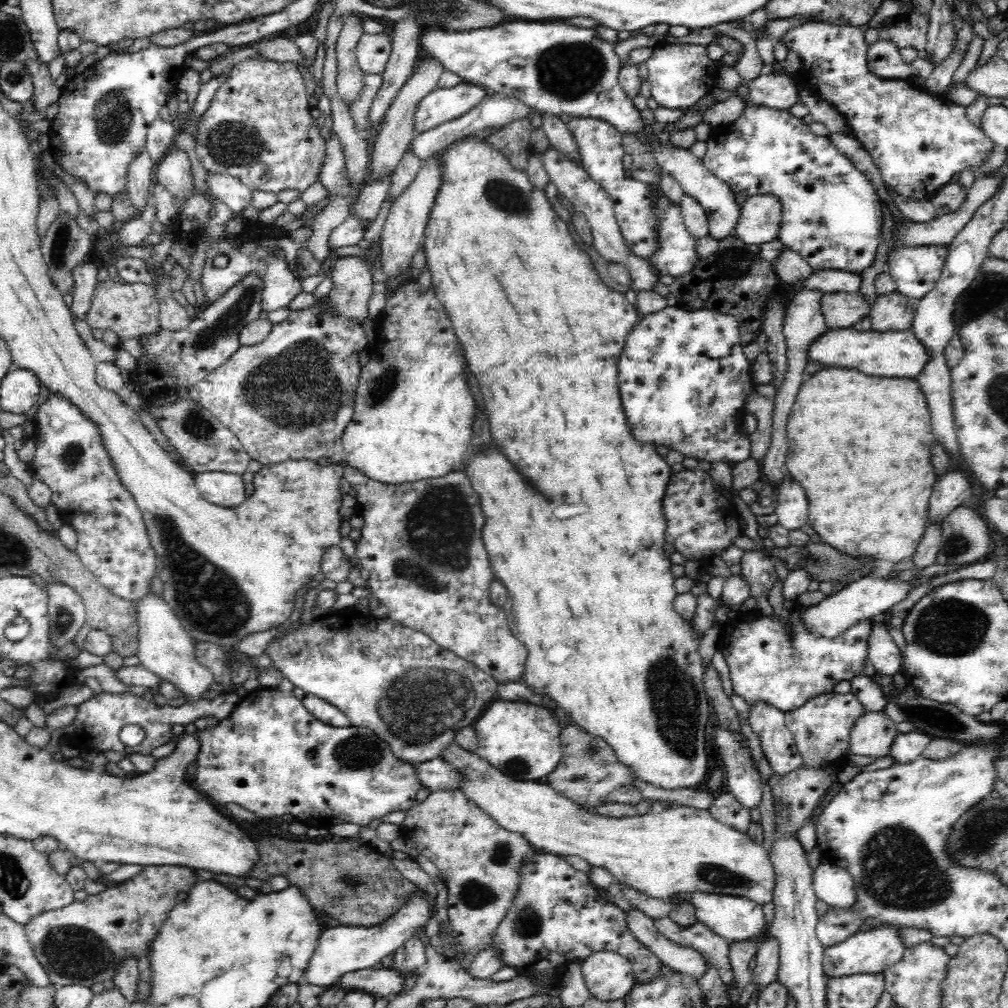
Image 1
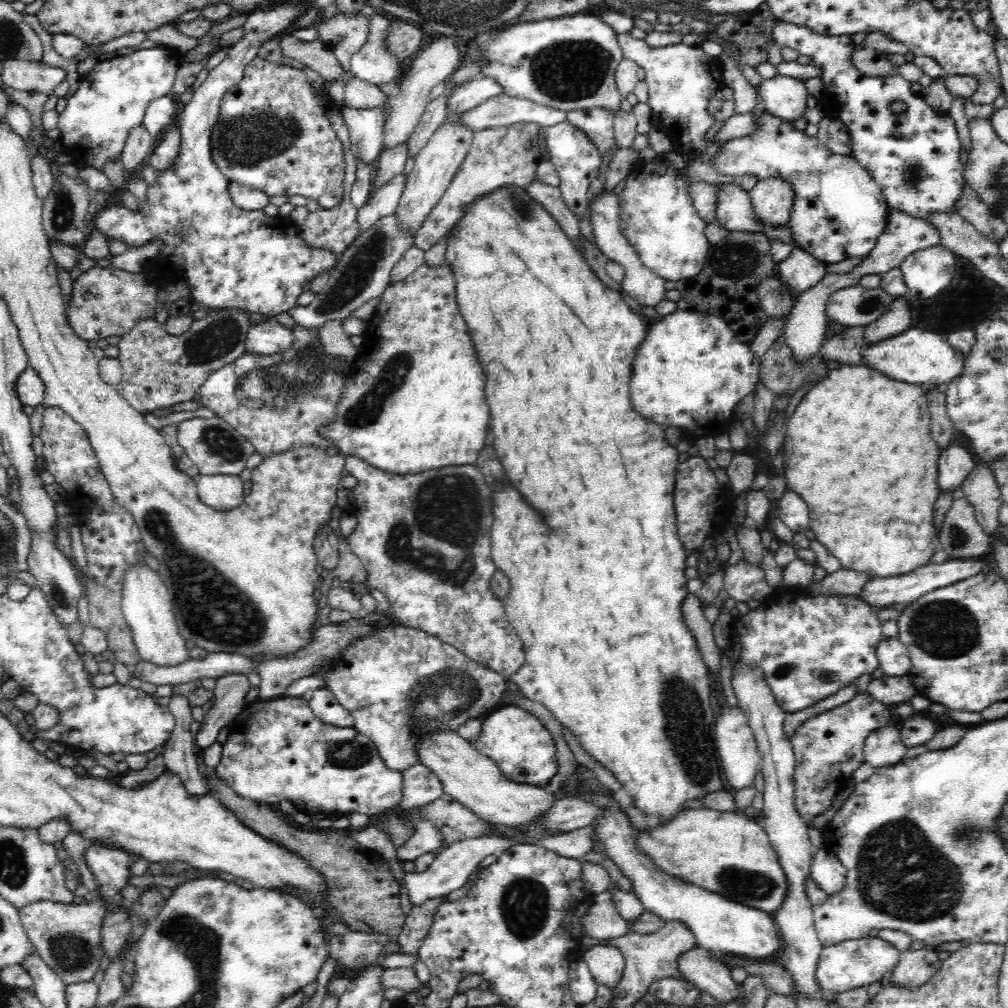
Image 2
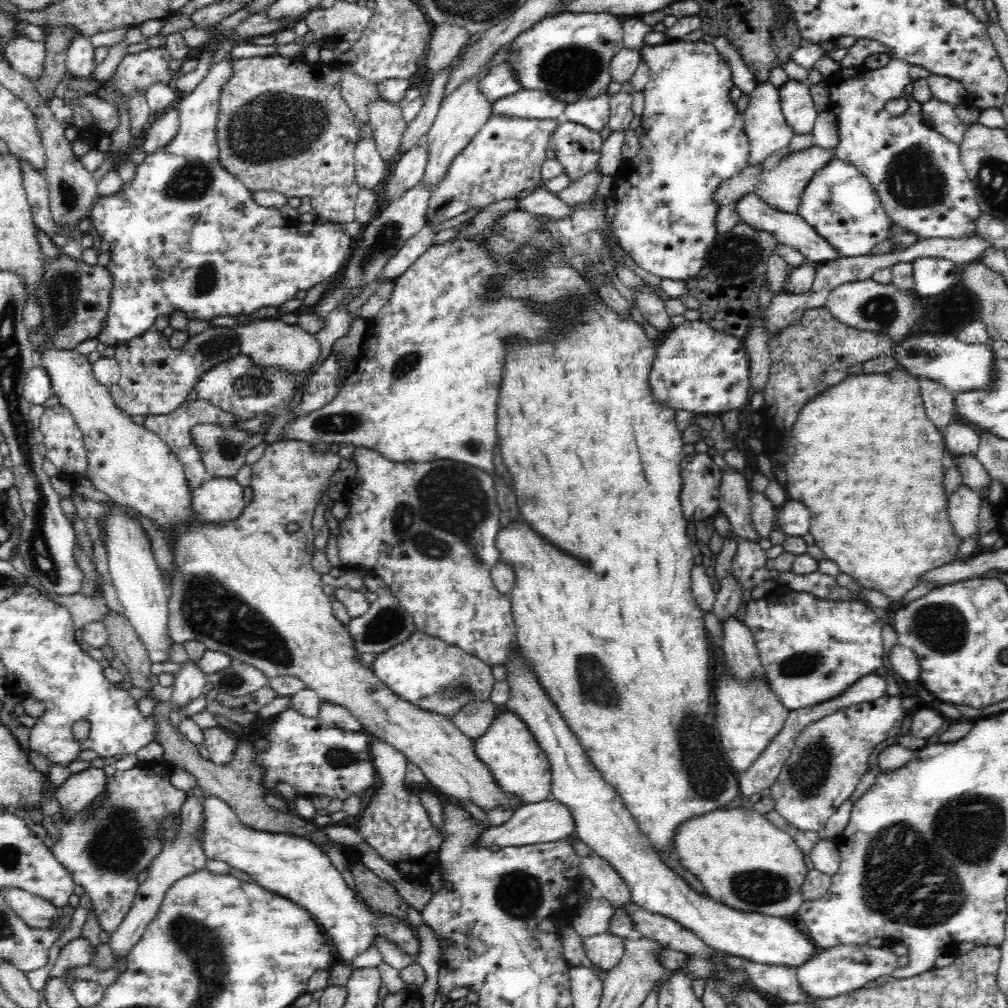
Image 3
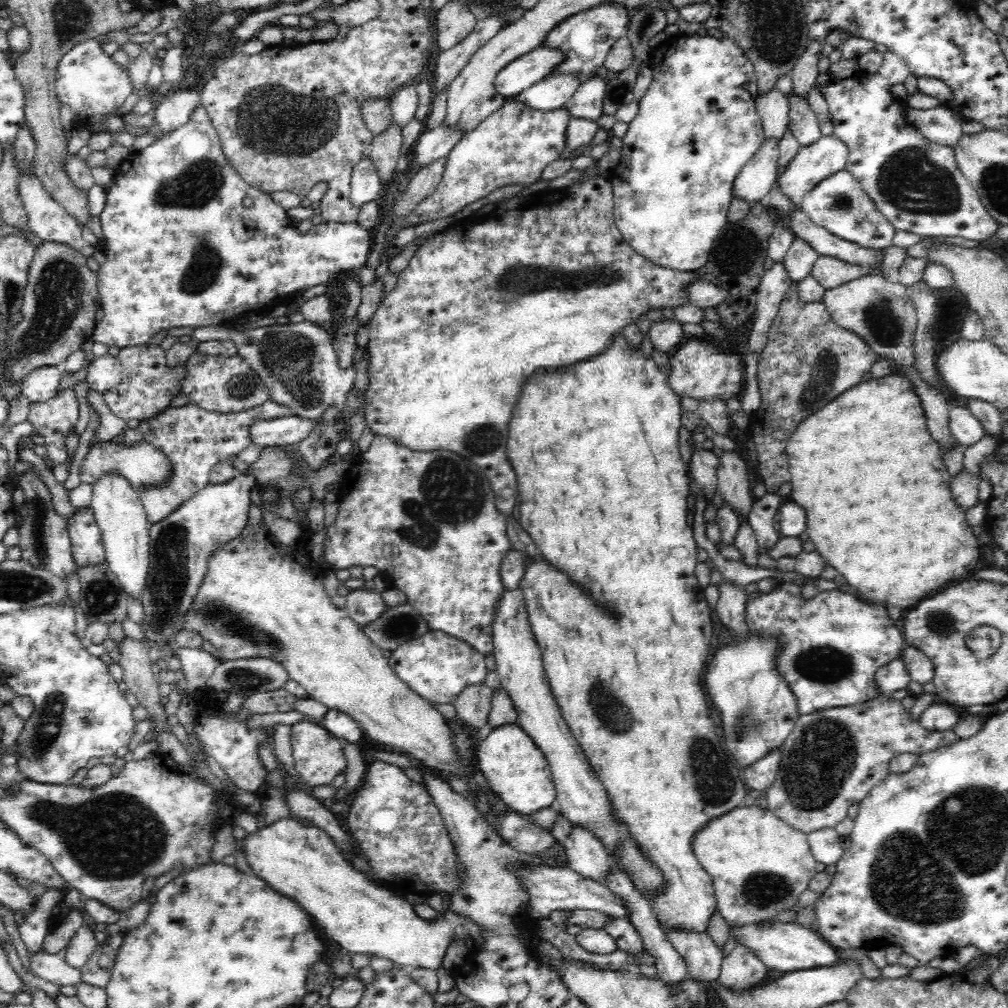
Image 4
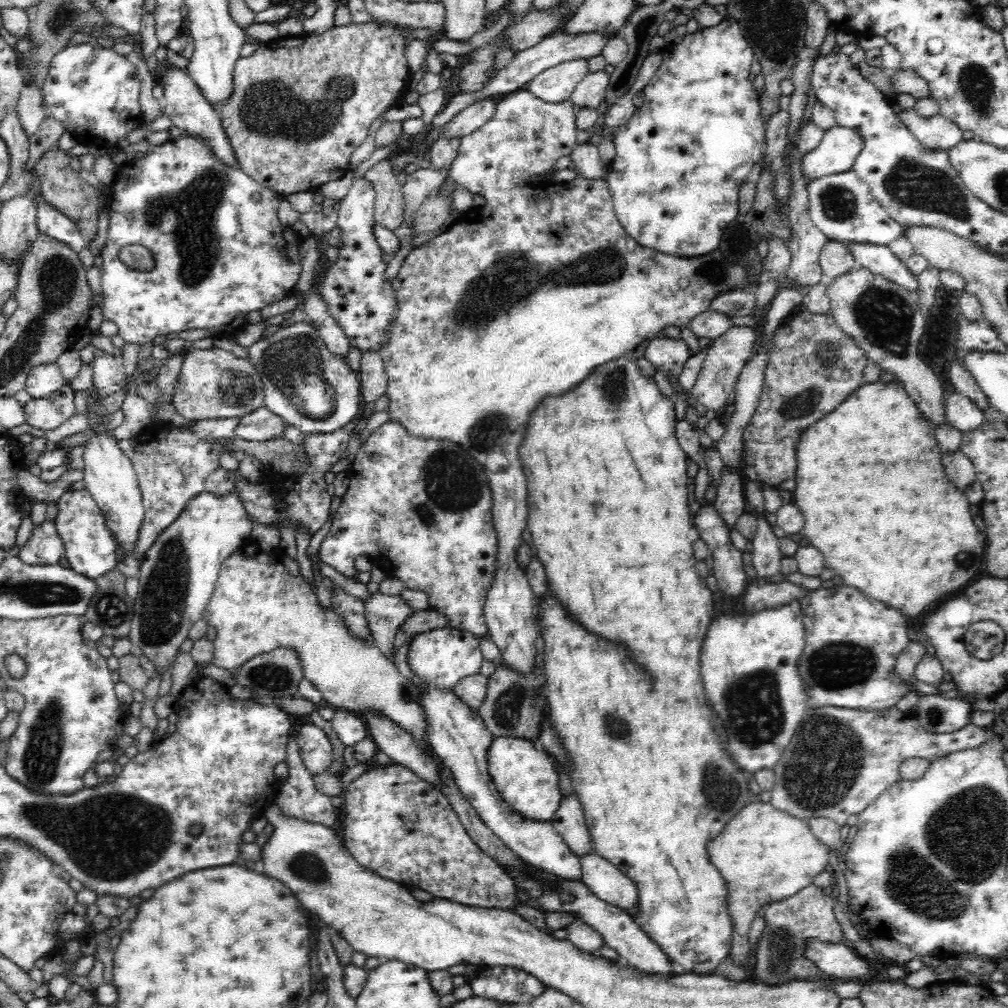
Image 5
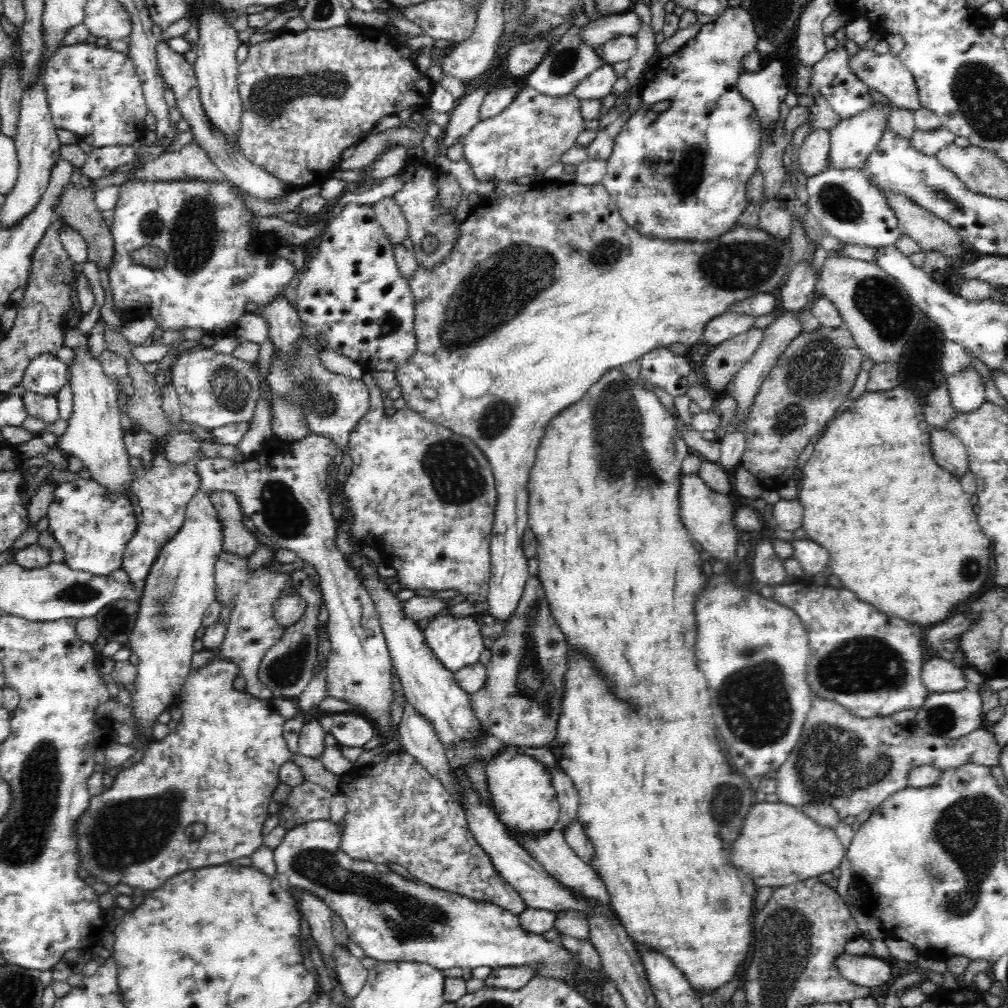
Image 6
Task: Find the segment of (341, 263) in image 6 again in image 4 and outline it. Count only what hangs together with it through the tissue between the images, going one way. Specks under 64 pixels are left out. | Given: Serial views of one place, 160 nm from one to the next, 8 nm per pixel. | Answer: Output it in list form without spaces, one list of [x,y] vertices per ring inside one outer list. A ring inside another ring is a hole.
[[[363,158],[351,172],[351,201],[356,208],[364,202],[377,199],[383,190],[376,165],[369,159]]]

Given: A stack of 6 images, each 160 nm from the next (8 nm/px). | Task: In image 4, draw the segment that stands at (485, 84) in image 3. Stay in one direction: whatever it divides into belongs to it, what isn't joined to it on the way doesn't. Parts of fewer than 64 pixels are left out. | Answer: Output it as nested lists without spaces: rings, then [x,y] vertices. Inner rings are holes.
[[[536,48],[510,62],[496,76],[494,86],[505,97],[514,97],[540,82],[559,64],[564,56],[560,50]]]

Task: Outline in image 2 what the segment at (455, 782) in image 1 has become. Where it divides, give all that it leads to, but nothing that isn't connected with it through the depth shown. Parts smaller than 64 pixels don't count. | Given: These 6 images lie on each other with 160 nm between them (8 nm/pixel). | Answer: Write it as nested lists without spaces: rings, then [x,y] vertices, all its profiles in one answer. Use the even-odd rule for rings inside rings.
[[[421,763],[403,771],[403,797],[395,812],[405,814],[414,806],[424,806],[434,802],[443,794],[443,786],[437,774]]]

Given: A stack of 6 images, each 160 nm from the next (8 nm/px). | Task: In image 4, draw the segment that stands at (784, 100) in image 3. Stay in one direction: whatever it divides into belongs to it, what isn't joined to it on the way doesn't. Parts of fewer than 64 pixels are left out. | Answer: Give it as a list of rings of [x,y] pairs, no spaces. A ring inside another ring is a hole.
[[[795,92],[786,94],[788,97],[787,128],[801,147],[811,146],[821,138],[820,125],[816,113],[811,109],[806,98]]]

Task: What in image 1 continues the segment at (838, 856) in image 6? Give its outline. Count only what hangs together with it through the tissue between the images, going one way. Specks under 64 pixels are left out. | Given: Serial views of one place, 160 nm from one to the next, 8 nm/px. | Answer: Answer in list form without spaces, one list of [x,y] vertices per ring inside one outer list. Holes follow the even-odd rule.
[[[452,743],[441,756],[453,764],[465,781],[459,786],[466,796],[490,815],[502,828],[522,835],[541,852],[565,856],[578,856],[592,867],[606,869],[622,886],[632,888],[650,898],[667,901],[674,897],[687,896],[693,892],[730,896],[745,896],[754,902],[766,904],[773,900],[774,869],[768,853],[762,845],[752,842],[734,827],[714,819],[708,809],[682,806],[633,817],[610,818],[593,809],[578,806],[573,800],[558,794],[550,785],[539,781],[519,781],[508,778],[490,763]]]

